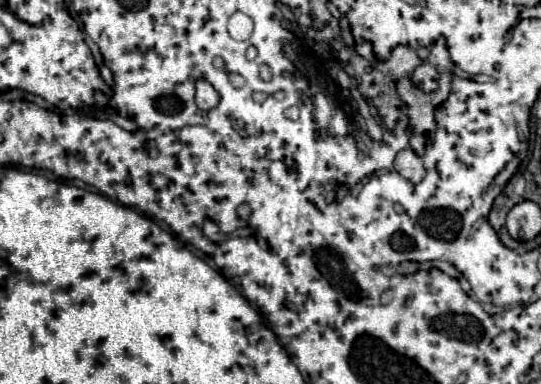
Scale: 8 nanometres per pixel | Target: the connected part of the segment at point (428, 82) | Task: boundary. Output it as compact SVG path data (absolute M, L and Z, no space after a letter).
M424 64L419 65L411 74L414 84L424 92L435 91L438 88L439 72L435 69L435 75L432 75L432 69Z

